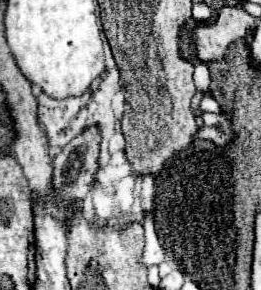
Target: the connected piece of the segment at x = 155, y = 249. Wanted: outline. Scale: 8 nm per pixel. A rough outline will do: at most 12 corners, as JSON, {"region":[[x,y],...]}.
{"region":[[144,215],[145,248],[140,263],[148,269],[163,262],[153,218]]}

